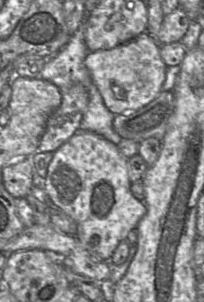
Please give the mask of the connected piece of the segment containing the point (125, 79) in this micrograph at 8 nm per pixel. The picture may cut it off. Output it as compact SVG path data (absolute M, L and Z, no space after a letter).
M148 31L112 49L89 52L85 58L92 80L102 95L106 107L115 115L136 111L162 91L167 65L160 54L161 44Z

